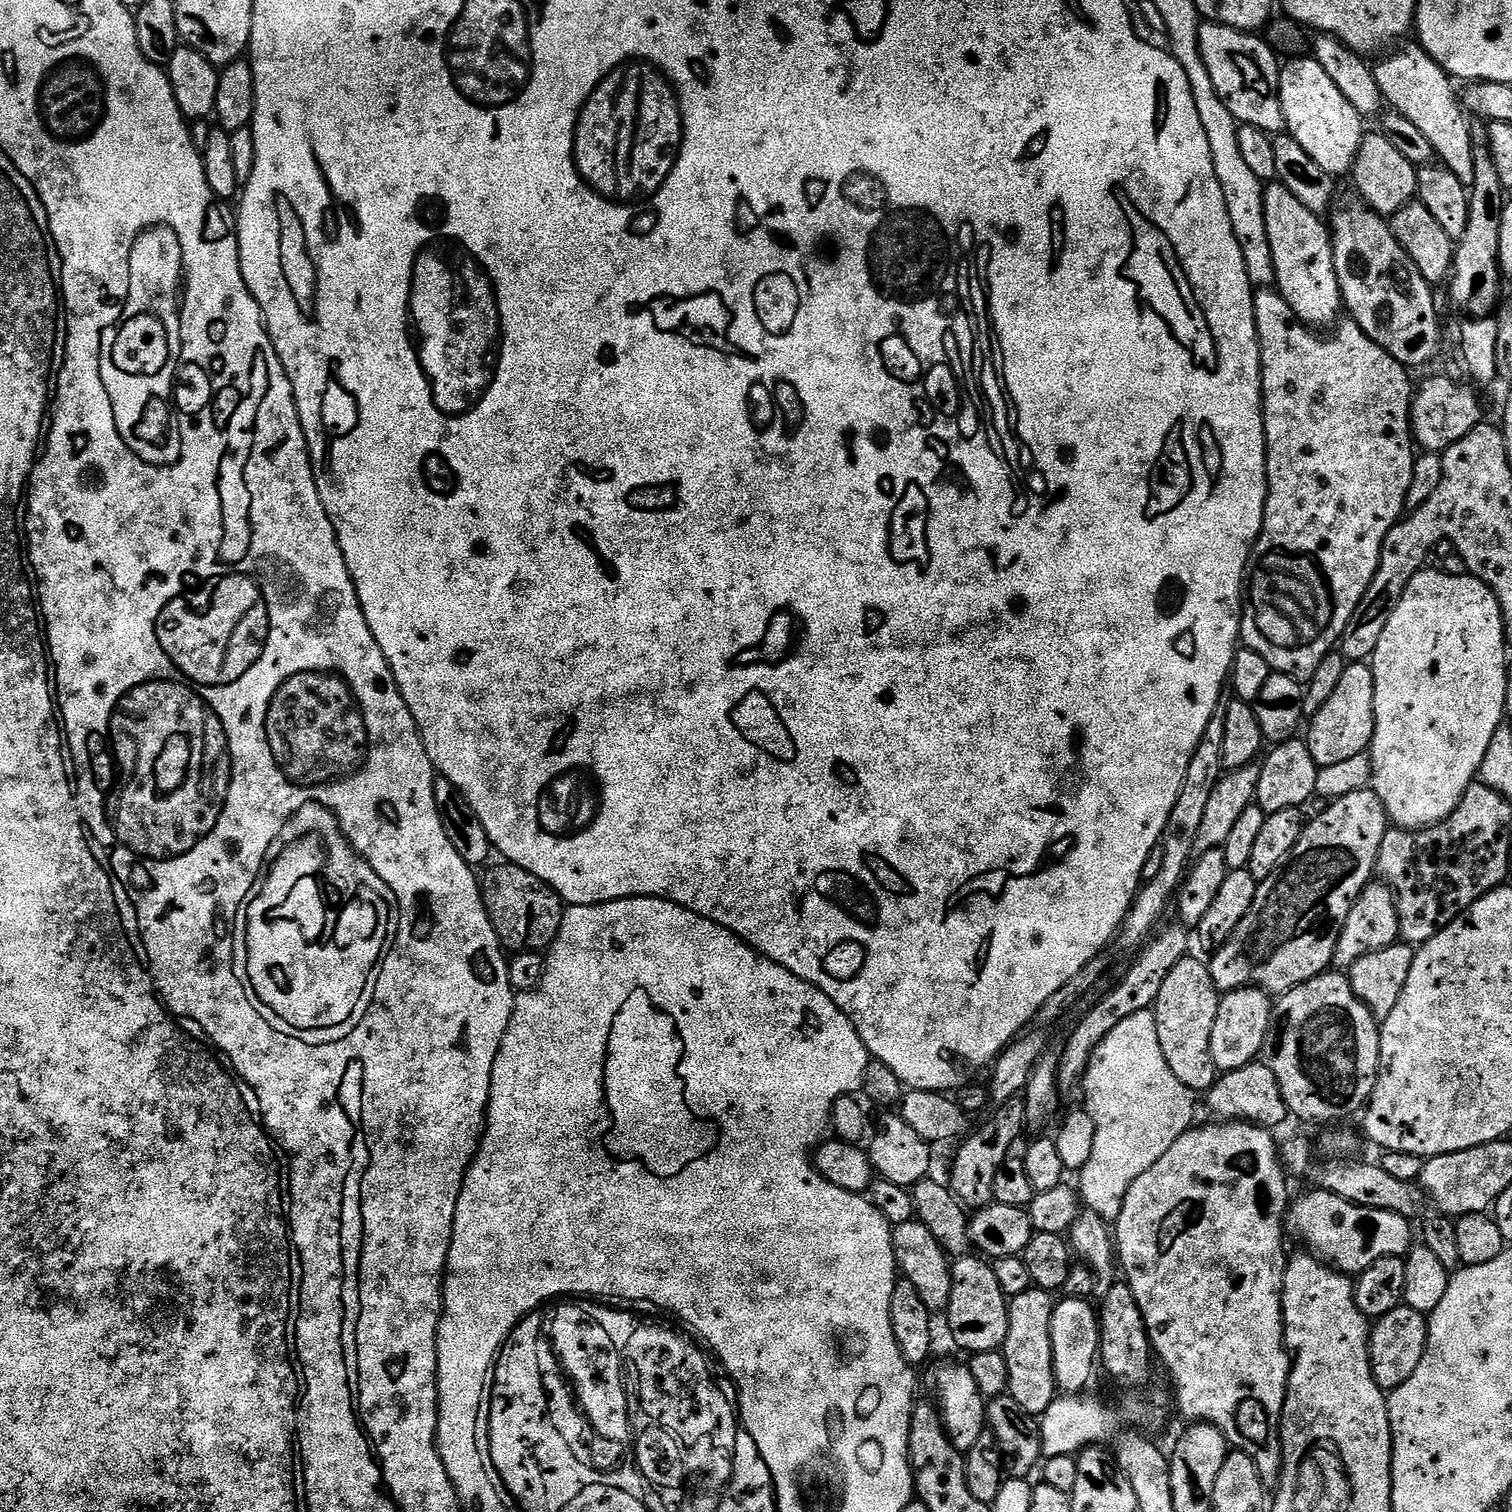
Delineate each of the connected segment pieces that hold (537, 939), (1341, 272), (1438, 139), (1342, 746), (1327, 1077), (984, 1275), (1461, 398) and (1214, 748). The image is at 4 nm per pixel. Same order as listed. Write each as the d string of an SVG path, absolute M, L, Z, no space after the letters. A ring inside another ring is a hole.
M499 863L494 865L485 876L482 876L482 891L488 917L498 934L501 945L508 950L547 950L551 948L562 926L566 907L564 901L549 884L534 878L534 874L522 870L517 864Z
M1355 203L1345 208L1337 207L1330 219L1334 270L1338 274L1340 299L1347 315L1370 339L1378 342L1378 346L1382 346L1382 350L1389 352L1399 364L1415 370L1419 364L1434 359L1440 348L1440 316L1436 313L1436 300L1432 297L1433 285L1422 278L1422 274L1418 274L1418 266L1414 266L1410 254L1402 250L1398 238L1394 238L1389 221L1363 203Z
M1413 46L1378 61L1372 73L1378 82L1378 90L1384 96L1385 105L1391 111L1402 114L1402 118L1414 122L1414 127L1430 141L1430 146L1434 146L1439 163L1450 169L1458 182L1472 185L1474 150L1470 120L1458 99L1457 85L1445 68L1438 66L1438 62L1434 62L1434 58L1430 58L1423 48Z
M1352 662L1345 667L1342 682L1338 682L1334 694L1330 694L1330 702L1318 710L1316 716L1311 717L1306 735L1306 743L1314 762L1321 768L1337 765L1346 758L1369 751L1374 734L1374 674L1371 667L1364 662Z
M1329 970L1323 972L1320 976L1310 978L1310 982L1306 982L1302 986L1291 988L1289 992L1283 993L1275 1001L1272 1009L1272 1021L1268 1027L1266 1038L1262 1042L1259 1059L1274 1074L1274 1078L1277 1079L1278 1090L1282 1092L1282 1098L1286 1102L1289 1113L1295 1119L1297 1116L1298 1119L1309 1120L1312 1124L1328 1124L1331 1120L1344 1120L1347 1116L1354 1115L1356 1111L1359 1113L1367 1105L1368 1101L1372 1099L1372 1091L1376 1085L1376 1073L1380 1070L1380 1024L1372 1016L1372 1011L1356 997L1347 975L1340 970Z
M976 1254L959 1257L952 1264L950 1302L946 1309L948 1332L952 1340L968 1354L974 1352L998 1352L1003 1349L1008 1329L1008 1301L994 1270L987 1259Z
M1432 376L1421 384L1419 381L1412 397L1412 439L1419 447L1420 444L1424 447L1421 449L1425 453L1444 453L1482 423L1477 389L1471 383L1463 383L1459 384L1448 376Z
M1225 694L1220 697L1220 702L1215 708L1215 712L1211 716L1210 722L1207 723L1206 730L1203 731L1203 736L1199 740L1198 746L1195 748L1195 753L1190 760L1190 766L1187 767L1187 774L1183 782L1183 788L1179 792L1178 800L1174 804L1173 810L1171 810L1170 818L1167 820L1166 830L1161 836L1160 847L1163 850L1162 869L1158 870L1156 878L1147 881L1141 887L1139 892L1136 893L1136 898L1132 902L1131 909L1128 911L1127 917L1121 924L1120 932L1117 933L1116 944L1117 946L1119 944L1124 950L1133 949L1133 951L1135 951L1147 943L1147 940L1153 935L1155 928L1161 923L1159 920L1163 916L1167 906L1169 908L1171 900L1175 897L1175 894L1179 891L1180 885L1183 883L1183 878L1187 873L1191 858L1194 854L1194 841L1198 836L1199 827L1202 826L1203 813L1206 810L1207 801L1210 798L1211 791L1214 790L1214 786L1217 785L1224 773L1224 767L1221 762L1223 735L1226 726L1226 710L1231 704L1231 701L1229 695Z

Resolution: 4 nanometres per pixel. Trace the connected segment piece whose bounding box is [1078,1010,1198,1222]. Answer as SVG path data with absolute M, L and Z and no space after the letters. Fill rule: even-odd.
M1155 1011L1135 1012L1130 1018L1122 1018L1106 1038L1092 1052L1088 1066L1084 1069L1082 1093L1084 1092L1083 1111L1094 1118L1096 1133L1094 1134L1094 1150L1090 1154L1090 1162L1078 1173L1078 1195L1083 1207L1094 1212L1102 1219L1115 1222L1120 1216L1122 1202L1134 1182L1182 1138L1189 1128L1193 1127L1196 1116L1197 1093L1190 1091L1170 1070L1170 1062L1166 1062L1166 1054L1162 1054L1162 1042L1158 1042L1158 1022Z

